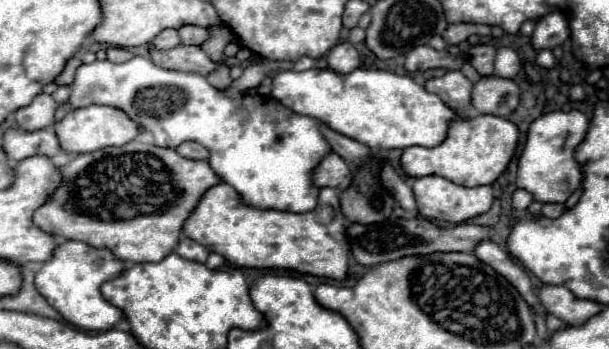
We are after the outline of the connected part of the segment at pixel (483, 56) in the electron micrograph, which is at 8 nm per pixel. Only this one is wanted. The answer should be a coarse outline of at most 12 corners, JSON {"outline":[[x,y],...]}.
{"outline":[[478,44],[468,50],[468,62],[480,76],[494,74],[496,48]]}

